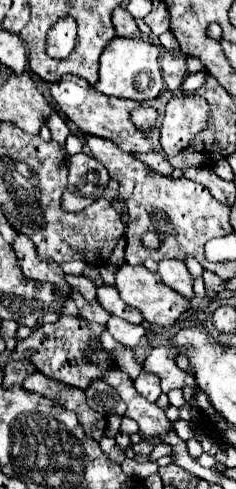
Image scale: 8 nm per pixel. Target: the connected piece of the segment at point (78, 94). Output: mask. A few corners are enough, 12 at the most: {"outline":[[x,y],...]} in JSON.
{"outline":[[64,74],[48,82],[58,108],[86,134],[126,152],[160,150],[158,128],[146,136],[130,112],[150,102],[100,94]]}

